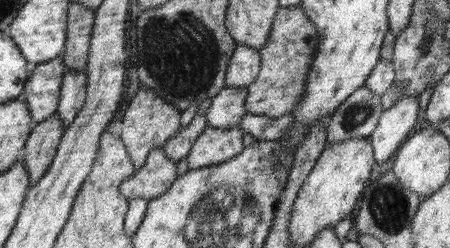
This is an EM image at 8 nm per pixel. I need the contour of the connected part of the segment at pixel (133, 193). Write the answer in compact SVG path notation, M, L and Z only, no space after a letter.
M162 148L153 149L145 164L136 169L133 176L123 180L120 191L129 201L136 198L149 200L161 196L177 177L176 164L169 160Z

